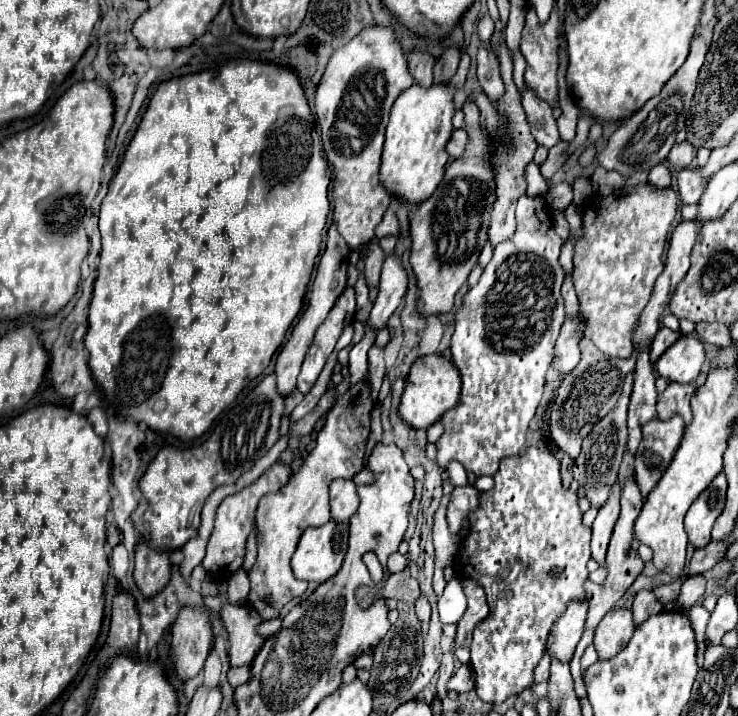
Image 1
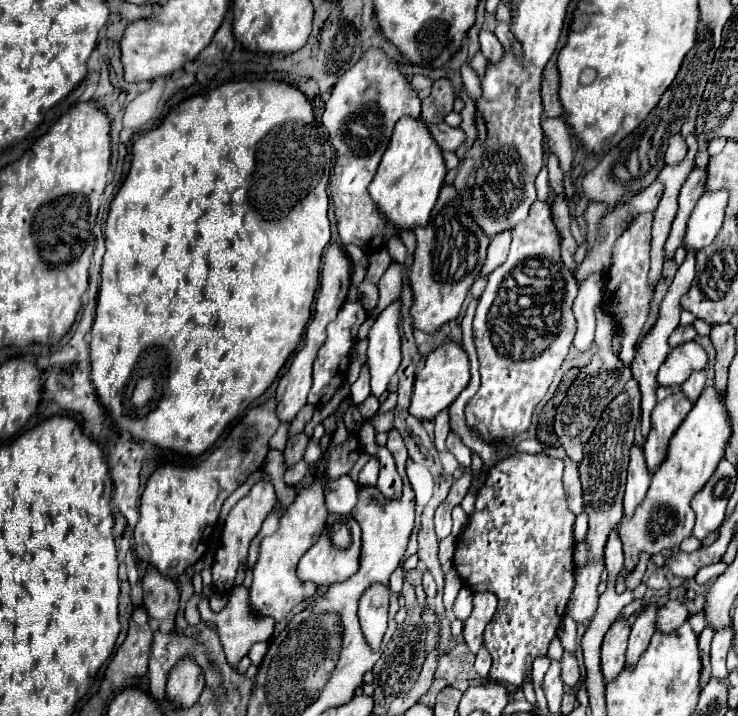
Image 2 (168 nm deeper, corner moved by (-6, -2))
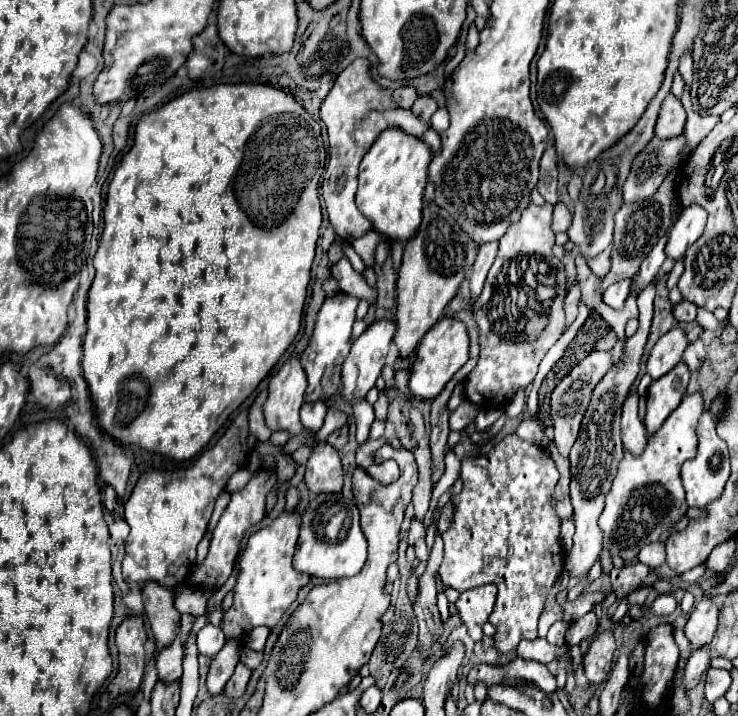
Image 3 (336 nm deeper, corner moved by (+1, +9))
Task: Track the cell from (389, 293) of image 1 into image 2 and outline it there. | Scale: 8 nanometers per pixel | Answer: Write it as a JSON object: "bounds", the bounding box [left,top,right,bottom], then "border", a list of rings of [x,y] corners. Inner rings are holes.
{"bounds":[367,300,401,396],"border":[[[401,300],[391,302],[369,330],[367,366],[371,372],[371,394],[381,396],[387,390],[389,378],[401,364]]]}

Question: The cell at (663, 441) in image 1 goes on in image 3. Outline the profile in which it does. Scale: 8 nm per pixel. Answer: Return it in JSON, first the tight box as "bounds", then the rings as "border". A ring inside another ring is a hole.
{"bounds":[646,361,690,433],"border":[[[680,361],[670,373],[656,379],[648,389],[648,411],[646,411],[646,431],[654,433],[666,417],[680,405],[682,397],[686,395],[686,385],[690,381],[690,369]]]}

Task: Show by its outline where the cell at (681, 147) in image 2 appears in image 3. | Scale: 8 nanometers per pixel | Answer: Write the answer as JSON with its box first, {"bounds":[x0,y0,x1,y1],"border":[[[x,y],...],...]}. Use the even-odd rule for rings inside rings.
{"bounds":[656,93,686,139],"border":[[[668,93],[666,99],[662,101],[660,113],[658,113],[658,121],[656,121],[656,137],[660,139],[668,139],[668,137],[676,137],[682,133],[686,123],[686,111],[682,107],[682,101],[674,95]]]}

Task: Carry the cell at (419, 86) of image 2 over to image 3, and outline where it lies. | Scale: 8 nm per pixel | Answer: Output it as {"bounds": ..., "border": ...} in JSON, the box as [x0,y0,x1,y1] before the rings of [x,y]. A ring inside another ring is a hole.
{"bounds":[392,87,418,109],"border":[[[400,87],[400,89],[396,89],[392,95],[394,95],[392,101],[394,101],[398,107],[402,107],[402,109],[410,109],[412,103],[414,103],[414,99],[418,97],[412,87]]]}

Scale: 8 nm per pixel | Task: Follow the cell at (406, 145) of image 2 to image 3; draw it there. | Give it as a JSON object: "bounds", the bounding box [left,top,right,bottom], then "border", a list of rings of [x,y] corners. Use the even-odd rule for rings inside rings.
{"bounds":[356,129,430,243],"border":[[[386,129],[362,159],[356,205],[364,217],[372,221],[374,231],[388,241],[406,243],[416,235],[422,221],[422,195],[428,181],[426,169],[430,159],[430,147],[422,139],[406,135],[400,129]]]}

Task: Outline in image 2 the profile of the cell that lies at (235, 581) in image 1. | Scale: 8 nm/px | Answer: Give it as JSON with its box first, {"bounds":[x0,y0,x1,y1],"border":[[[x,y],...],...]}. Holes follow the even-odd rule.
{"bounds":[199,584,275,666],"border":[[[243,584],[235,586],[229,592],[229,602],[227,602],[227,606],[219,614],[211,612],[209,598],[202,595],[199,601],[199,612],[201,612],[201,620],[205,624],[213,624],[215,626],[215,632],[219,634],[219,640],[221,640],[223,650],[225,650],[225,656],[227,656],[231,666],[237,666],[237,662],[249,652],[249,648],[255,642],[267,642],[273,636],[273,630],[275,630],[275,620],[273,618],[259,616],[259,614],[255,614],[251,610],[251,606],[249,606],[249,590]]]}

